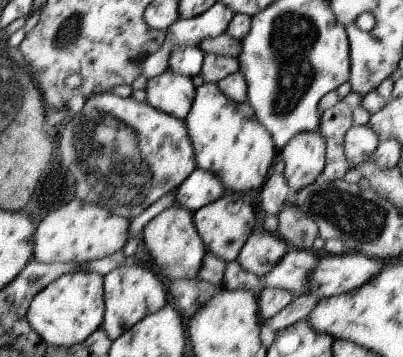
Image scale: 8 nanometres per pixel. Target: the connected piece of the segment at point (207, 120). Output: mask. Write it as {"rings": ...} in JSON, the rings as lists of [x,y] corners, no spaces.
{"rings":[[[203,82],[196,88],[194,103],[185,124],[198,169],[218,176],[229,193],[245,195],[248,191],[261,189],[278,149],[248,102],[236,103],[228,99],[216,83]]]}

